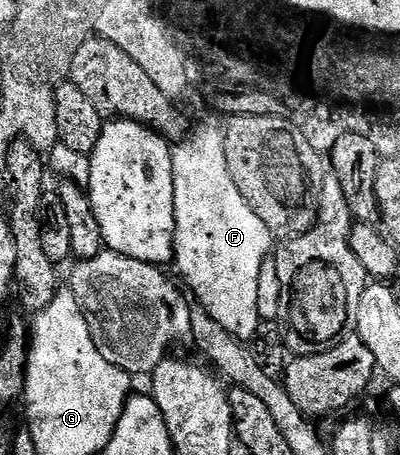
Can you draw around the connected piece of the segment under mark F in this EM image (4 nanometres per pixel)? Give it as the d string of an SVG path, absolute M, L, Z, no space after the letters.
M218 126L216 127L200 127L196 132L193 130L191 135L188 138L185 138L183 141L177 142L175 146L172 147L172 168L174 169L174 217L176 218L176 236L174 237L174 267L177 267L180 270L180 275L185 279L186 282L192 286L191 294L194 296L196 294L196 299L199 306L206 312L210 313L210 317L214 317L214 321L218 321L218 325L222 325L222 329L226 329L226 333L230 333L234 336L234 338L241 341L252 341L255 340L256 330L258 329L258 325L262 322L260 318L260 314L258 313L258 277L262 273L262 265L270 258L270 252L274 247L274 240L272 234L270 233L270 229L266 229L266 225L262 225L262 217L258 217L258 213L254 213L254 209L250 209L250 205L245 199L242 197L242 193L238 193L238 185L234 185L234 177L230 177L230 173L228 172L228 166L226 165L226 153L224 152L224 133L223 130Z

